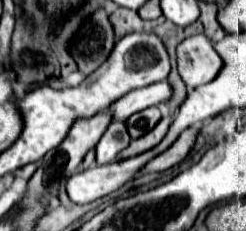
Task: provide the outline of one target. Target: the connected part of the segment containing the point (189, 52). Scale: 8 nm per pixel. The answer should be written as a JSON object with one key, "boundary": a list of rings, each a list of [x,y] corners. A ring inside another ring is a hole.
{"boundary":[[[192,35],[176,47],[178,75],[188,89],[212,81],[222,69],[222,59],[214,51],[212,43],[204,35]]]}

